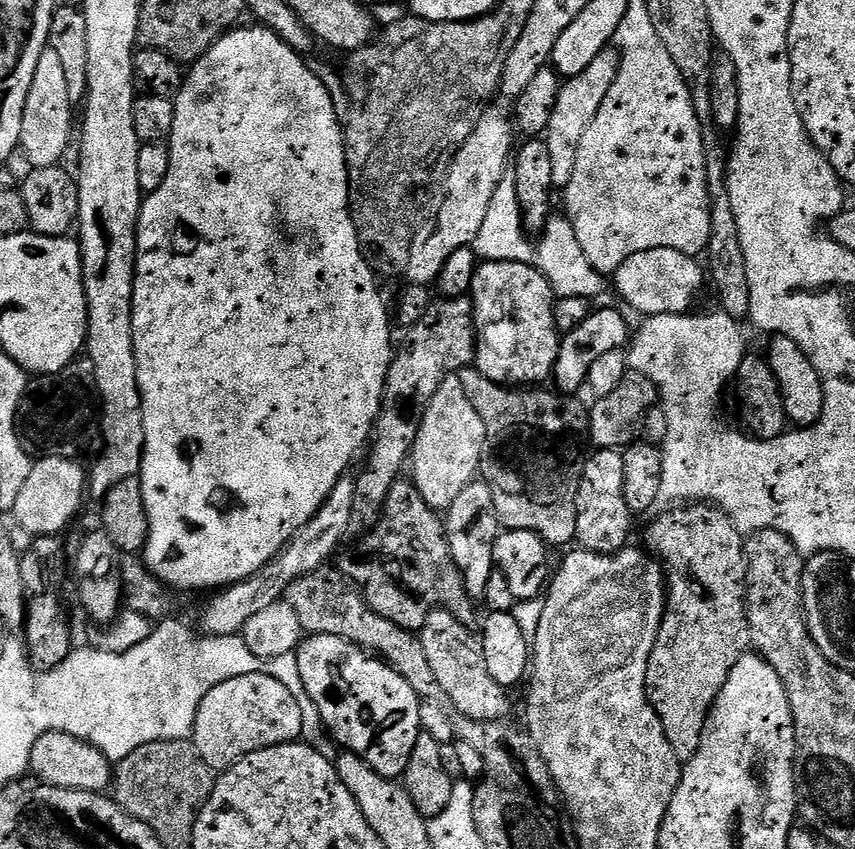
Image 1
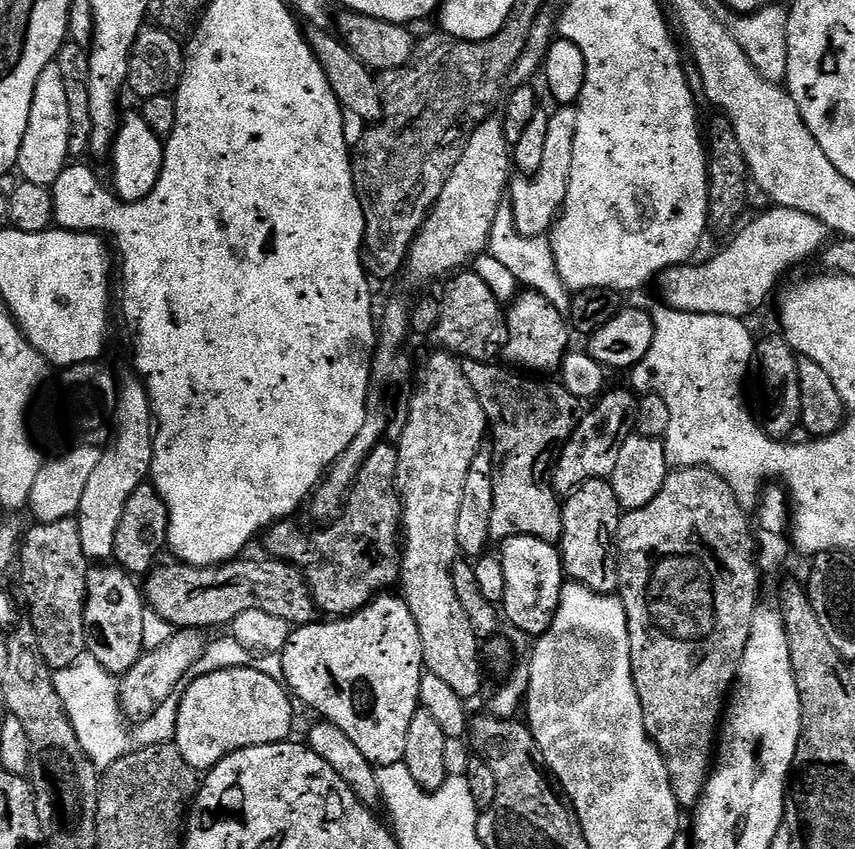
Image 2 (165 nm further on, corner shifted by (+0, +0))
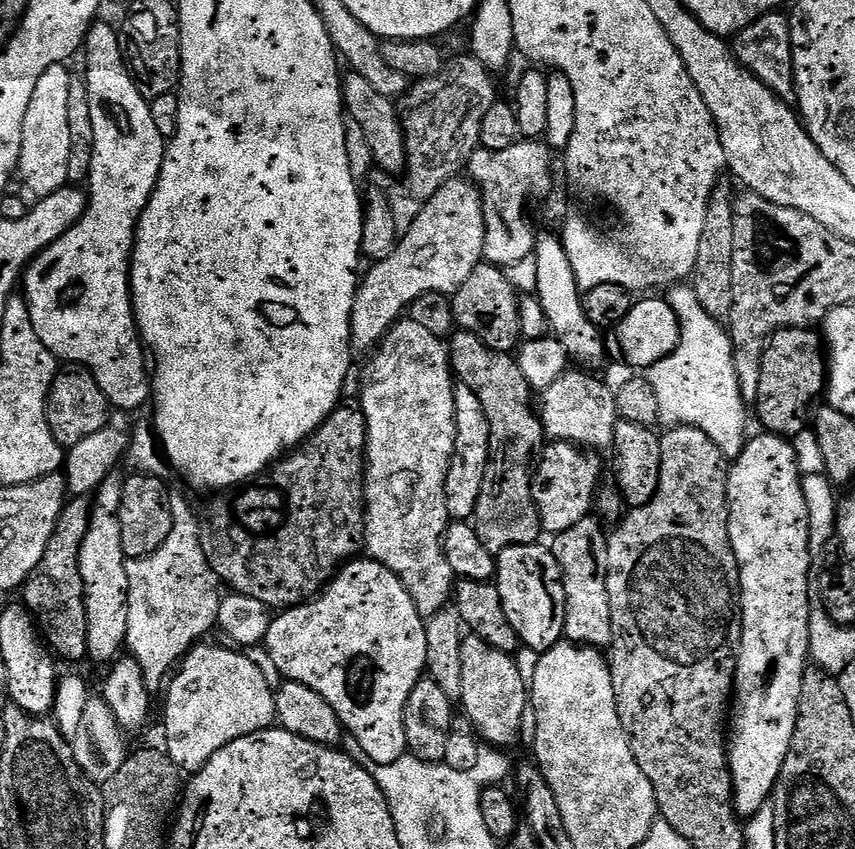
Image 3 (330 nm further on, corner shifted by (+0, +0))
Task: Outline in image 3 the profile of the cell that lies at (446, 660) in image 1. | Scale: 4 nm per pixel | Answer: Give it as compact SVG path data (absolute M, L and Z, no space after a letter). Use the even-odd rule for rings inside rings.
M401 318L388 329L388 332L384 335L384 339L380 341L378 347L375 349L374 357L376 361L373 362L372 368L368 368L364 372L364 385L360 388L360 400L358 399L358 407L364 412L366 418L366 426L368 429L368 446L366 449L366 475L364 478L364 506L366 509L366 515L364 517L364 547L367 555L371 559L378 561L382 566L386 566L392 571L402 582L402 586L406 586L406 590L410 594L410 598L414 598L416 603L416 609L420 612L421 616L429 618L434 614L438 614L440 610L447 607L454 596L454 577L450 570L450 562L446 562L446 554L444 553L444 531L448 528L450 523L450 517L448 515L448 499L446 498L446 474L448 468L452 465L452 455L456 452L456 425L458 423L456 418L456 407L454 406L454 390L456 384L454 383L454 373L452 370L452 362L448 359L448 346L447 343L441 337L430 334L430 330L425 330L422 326L418 326L418 322L414 322L411 318Z

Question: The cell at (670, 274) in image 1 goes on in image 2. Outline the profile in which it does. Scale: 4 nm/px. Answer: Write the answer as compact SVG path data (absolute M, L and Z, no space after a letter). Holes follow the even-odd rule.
M779 206L769 209L769 212L754 217L752 221L749 219L731 237L733 240L728 248L710 257L705 264L689 262L661 272L658 277L659 299L669 308L683 312L729 316L735 320L744 320L751 312L758 311L767 302L768 295L775 290L780 275L787 268L810 259L816 251L817 255L830 240L830 229L818 218L802 214L802 210Z

